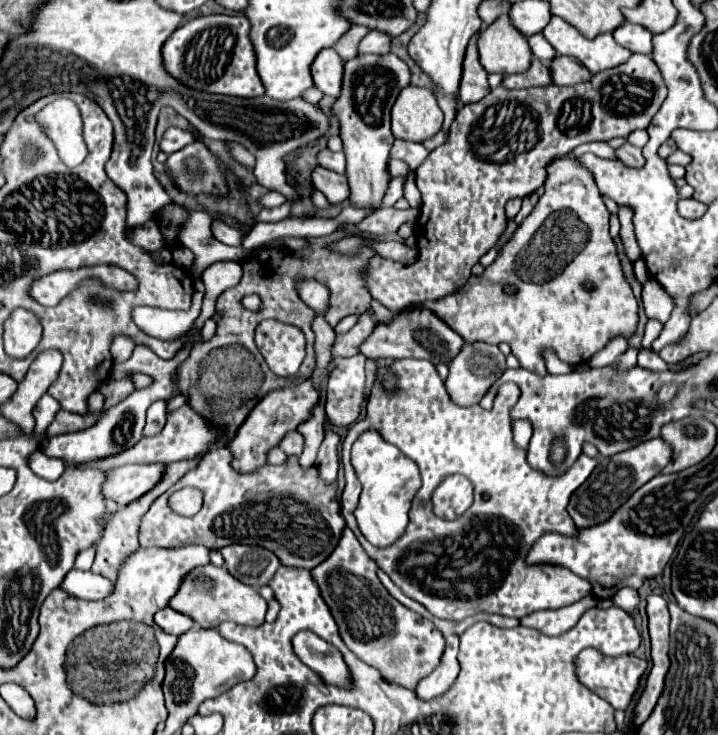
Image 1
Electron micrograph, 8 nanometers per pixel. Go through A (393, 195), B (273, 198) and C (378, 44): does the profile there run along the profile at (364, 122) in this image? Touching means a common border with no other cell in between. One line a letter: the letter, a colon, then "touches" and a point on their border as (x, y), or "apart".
A: touches (385, 191)
B: apart
C: touches (374, 53)

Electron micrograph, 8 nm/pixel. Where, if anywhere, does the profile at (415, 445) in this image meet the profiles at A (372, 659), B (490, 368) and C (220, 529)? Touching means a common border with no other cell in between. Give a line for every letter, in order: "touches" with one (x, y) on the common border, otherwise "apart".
A: touches (364, 548)
B: touches (453, 401)
C: touches (341, 513)

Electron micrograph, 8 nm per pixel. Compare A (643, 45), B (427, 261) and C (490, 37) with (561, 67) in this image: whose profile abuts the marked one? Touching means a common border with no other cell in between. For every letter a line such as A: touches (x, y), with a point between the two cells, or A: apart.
A: apart
B: touches (573, 84)
C: apart

